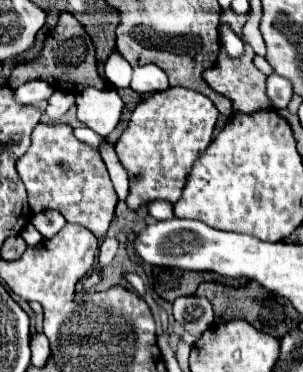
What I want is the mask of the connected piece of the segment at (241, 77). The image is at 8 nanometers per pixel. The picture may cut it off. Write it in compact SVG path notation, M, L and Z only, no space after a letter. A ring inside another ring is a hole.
M244 41L244 49L246 49L246 51L244 51L240 57L230 57L230 55L226 53L224 45L222 45L222 47L220 47L220 55L218 55L218 59L216 59L216 65L210 67L202 77L204 77L204 81L206 81L216 93L220 93L220 95L224 95L224 97L230 97L232 109L234 109L236 113L252 115L252 113L258 113L258 111L270 111L272 105L270 105L268 97L266 97L266 75L256 69L256 65L254 65L254 61L252 61L256 53L252 51L252 47L250 47L246 41Z

